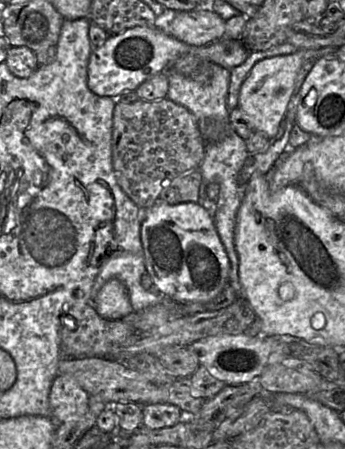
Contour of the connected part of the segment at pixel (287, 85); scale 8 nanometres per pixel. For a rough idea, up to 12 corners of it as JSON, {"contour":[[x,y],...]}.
{"contour":[[315,50],[257,62],[238,106],[273,138],[305,61]]}

